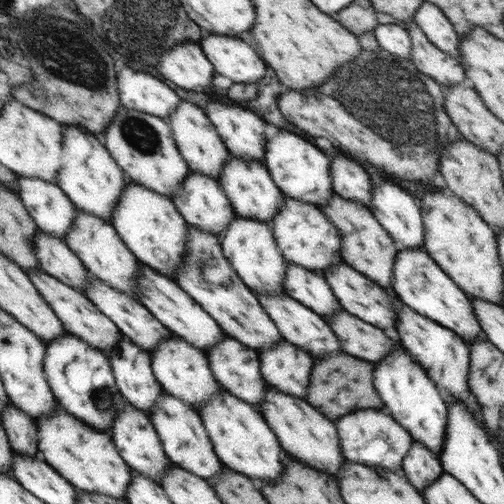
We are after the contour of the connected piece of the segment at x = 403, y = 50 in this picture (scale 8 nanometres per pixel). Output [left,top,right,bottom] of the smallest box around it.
[372,23,412,59]

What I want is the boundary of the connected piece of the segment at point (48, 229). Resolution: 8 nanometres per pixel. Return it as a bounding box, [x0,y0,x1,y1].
[18,177,77,241]

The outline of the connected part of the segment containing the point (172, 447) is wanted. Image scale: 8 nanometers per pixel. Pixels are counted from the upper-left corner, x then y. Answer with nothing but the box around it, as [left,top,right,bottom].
[149,393,226,484]

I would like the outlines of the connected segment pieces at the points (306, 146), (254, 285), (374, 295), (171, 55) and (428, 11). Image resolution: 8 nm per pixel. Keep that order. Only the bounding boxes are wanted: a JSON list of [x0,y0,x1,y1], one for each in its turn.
[[263,129,334,208],[220,215,287,295],[322,264,397,328],[158,43,214,90],[413,1,461,62]]

